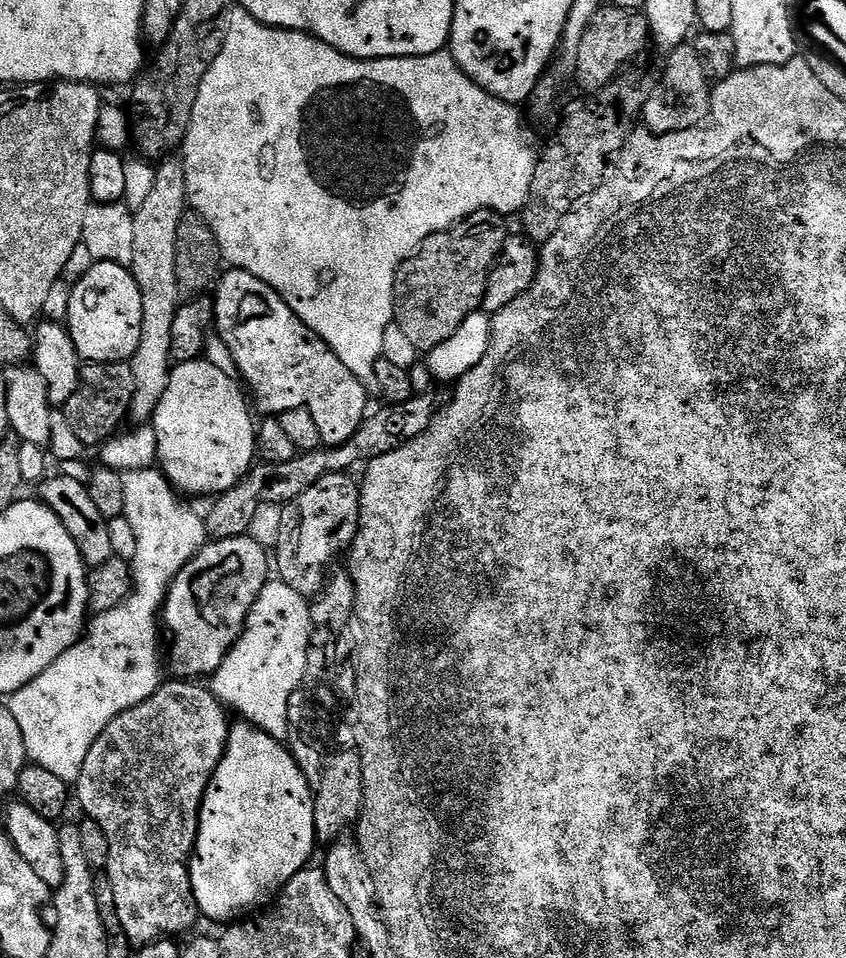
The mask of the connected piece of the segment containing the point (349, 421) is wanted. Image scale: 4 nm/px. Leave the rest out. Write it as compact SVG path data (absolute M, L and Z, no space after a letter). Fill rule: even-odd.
M246 270L225 271L215 292L215 331L226 342L237 373L244 375L243 383L246 388L248 383L254 404L256 399L264 414L308 408L314 422L318 422L321 441L328 446L346 442L354 435L369 411L370 392L353 372L346 370L325 340L314 335L269 284Z

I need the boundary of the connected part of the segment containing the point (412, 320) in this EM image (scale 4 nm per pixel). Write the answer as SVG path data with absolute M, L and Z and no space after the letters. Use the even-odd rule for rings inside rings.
M475 212L466 222L455 228L426 238L419 252L405 260L396 272L396 316L402 326L402 334L410 338L412 345L421 353L427 354L450 338L470 318L472 312L481 311L488 286L488 276L495 266L504 243L508 241L510 229L504 225L505 217L499 212Z

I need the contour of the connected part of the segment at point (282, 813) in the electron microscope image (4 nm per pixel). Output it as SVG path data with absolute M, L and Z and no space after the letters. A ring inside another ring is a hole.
M247 722L239 723L233 723L228 729L228 745L204 795L200 829L190 865L192 893L205 921L236 922L275 901L290 878L309 867L312 847L318 844L311 786L291 751L269 732Z

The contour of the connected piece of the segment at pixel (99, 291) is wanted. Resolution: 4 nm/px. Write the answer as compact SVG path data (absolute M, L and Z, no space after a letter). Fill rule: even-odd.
M95 261L82 279L71 285L66 327L81 361L90 364L128 362L142 338L142 293L131 271L114 261Z

